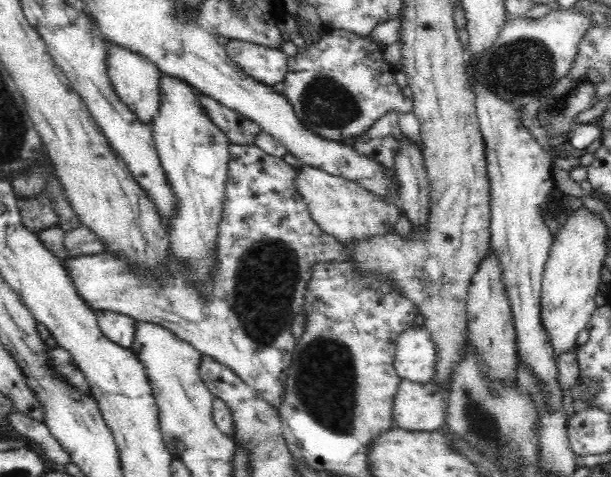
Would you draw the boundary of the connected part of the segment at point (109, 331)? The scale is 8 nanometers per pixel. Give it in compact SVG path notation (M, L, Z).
M96 312L95 315L102 334L110 341L129 349L135 337L136 321L118 313Z

